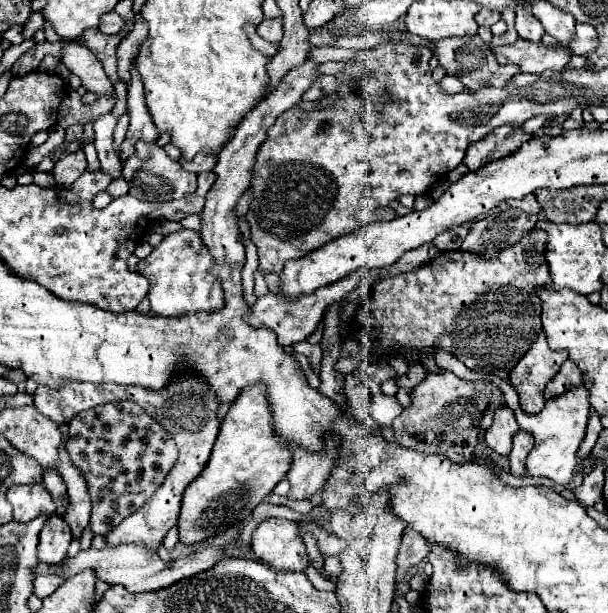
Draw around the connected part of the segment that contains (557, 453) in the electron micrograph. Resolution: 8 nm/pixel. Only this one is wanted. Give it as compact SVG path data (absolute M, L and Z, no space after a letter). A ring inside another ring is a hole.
M437 350L434 354L436 364L442 369L448 369L453 372L458 378L476 381L486 380L496 384L505 396L506 404L509 408L513 409L516 422L520 424L522 430L530 430L534 434L534 448L530 450L528 458L526 458L526 472L528 476L534 478L550 478L556 484L568 484L572 482L574 476L574 466L576 466L576 452L586 436L586 424L588 424L588 414L590 414L590 406L588 406L588 392L578 386L568 390L566 394L552 398L546 402L544 410L536 416L528 416L520 409L519 397L517 392L502 379L495 375L488 375L475 370L470 370L455 356L452 356L445 350Z

